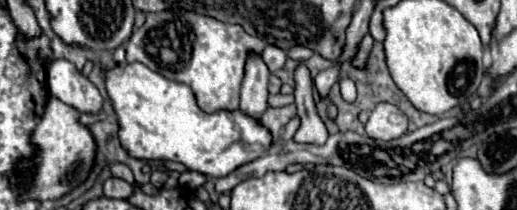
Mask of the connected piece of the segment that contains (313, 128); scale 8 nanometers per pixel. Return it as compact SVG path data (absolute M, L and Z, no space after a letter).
M304 62L296 66L294 80L296 80L294 98L298 106L298 116L302 120L298 132L294 134L294 140L320 146L326 142L328 130L316 112L316 104L312 98L312 76L310 76L310 70L304 66Z

